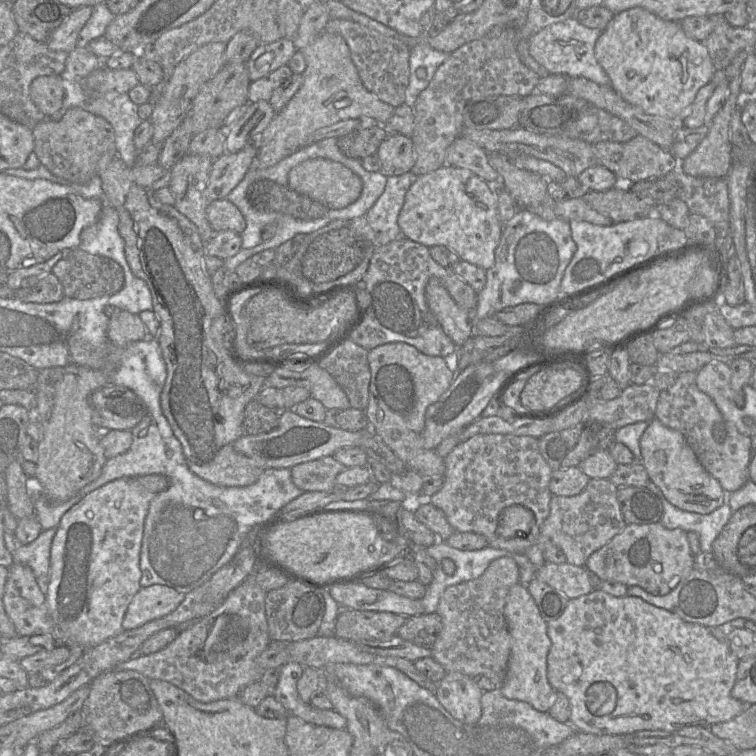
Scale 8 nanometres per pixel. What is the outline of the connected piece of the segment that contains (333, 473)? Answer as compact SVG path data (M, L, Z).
M332 456L304 462L293 466L293 483L304 492L332 491L337 488L337 475L347 469Z

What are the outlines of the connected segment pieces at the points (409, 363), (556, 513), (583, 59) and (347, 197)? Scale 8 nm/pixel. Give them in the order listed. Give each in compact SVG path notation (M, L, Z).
M393 342L380 345L368 352L371 379L369 385L369 402L365 414L370 428L384 443L406 464L423 477L443 477L445 460L435 450L423 446L425 413L450 387L456 373L447 366L443 357L433 357L421 353L414 346L404 342Z
M596 478L590 479L583 491L575 496L552 495L550 513L541 525L538 540L524 552L535 568L545 564L543 553L547 544L559 547L569 564L583 567L593 552L620 533L626 523L617 500L617 489L609 479Z
M575 16L565 21L549 25L528 40L530 55L550 74L560 74L568 78L583 77L597 84L610 86L611 80L597 62L594 47L602 31L582 25Z
M315 158L292 168L288 174L288 187L305 195L328 209L337 210L354 203L361 195L362 180L344 165L329 159Z

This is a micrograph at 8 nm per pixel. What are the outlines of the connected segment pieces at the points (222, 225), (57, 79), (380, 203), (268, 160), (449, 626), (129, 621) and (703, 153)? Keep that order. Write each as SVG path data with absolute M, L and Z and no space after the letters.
M226 199L208 203L206 216L214 233L233 231L241 234L246 228L246 220L240 210Z
M39 76L30 85L30 97L47 118L59 111L64 99L61 76Z
M411 171L399 176L388 176L385 189L364 219L374 231L379 245L385 245L401 236L398 216L405 195L418 176Z
M322 31L298 51L301 51L306 61L306 69L302 74L302 84L292 99L281 111L275 114L272 121L260 134L257 140L257 155L252 168L268 168L277 164L285 157L306 146L306 141L315 131L339 121L359 119L385 125L393 115L394 107L381 101L363 85L352 61L350 49L341 35Z
M505 556L493 560L480 577L446 588L436 610L442 621L441 631L431 647L431 657L441 664L446 672L460 672L473 678L486 676L500 687L506 677L511 653L511 636L504 617L504 607L509 589L517 583L518 565L514 559Z
M166 585L141 587L127 608L122 622L123 630L137 628L171 613L184 597L184 594Z
M743 50L737 54L731 64L724 70L728 80L729 95L722 106L710 122L708 122L709 132L700 142L695 150L690 153L683 161L679 161L681 169L687 175L694 177L727 177L732 164L732 147L729 139L730 121L733 112L741 109L743 95L741 91L741 68L743 63L752 50Z

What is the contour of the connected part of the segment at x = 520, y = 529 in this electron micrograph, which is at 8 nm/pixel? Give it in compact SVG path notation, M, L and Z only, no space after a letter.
M514 504L501 511L495 532L504 539L522 537L530 532L534 521L534 514L531 510Z

